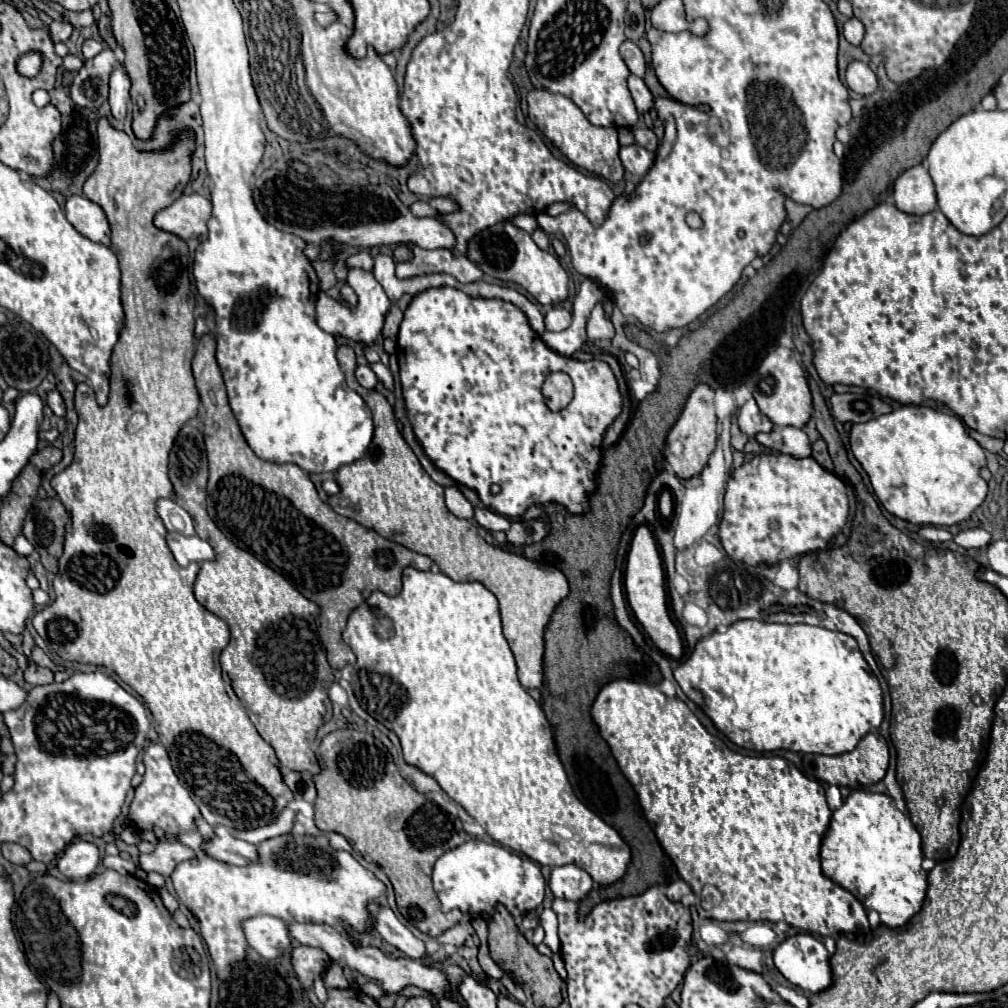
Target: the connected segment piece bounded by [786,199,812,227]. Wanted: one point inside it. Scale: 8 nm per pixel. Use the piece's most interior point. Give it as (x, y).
(796, 212)

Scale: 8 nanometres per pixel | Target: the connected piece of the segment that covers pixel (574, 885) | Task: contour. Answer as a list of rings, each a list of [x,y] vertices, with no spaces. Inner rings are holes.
[[[562,865],[552,869],[548,887],[552,895],[558,899],[580,901],[588,895],[588,891],[592,889],[592,883],[594,883],[592,877],[584,869],[576,865]]]

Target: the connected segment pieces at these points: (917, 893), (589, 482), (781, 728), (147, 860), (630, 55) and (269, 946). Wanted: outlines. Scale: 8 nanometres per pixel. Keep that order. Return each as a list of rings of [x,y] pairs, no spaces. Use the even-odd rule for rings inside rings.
[[[852,791],[840,809],[832,813],[830,827],[822,839],[822,873],[850,891],[866,909],[874,909],[886,927],[902,927],[916,911],[920,911],[926,897],[926,871],[922,869],[922,843],[920,833],[906,813],[902,813],[894,799],[884,793]]]
[[[436,287],[436,289],[428,289],[428,291],[422,291],[420,295],[412,297],[412,301],[404,313],[404,321],[400,323],[400,333],[396,339],[396,355],[398,355],[398,363],[400,363],[402,393],[404,393],[404,401],[406,401],[406,409],[408,409],[408,417],[410,417],[414,435],[420,441],[428,459],[438,469],[442,469],[456,483],[474,489],[486,507],[492,507],[492,511],[496,511],[504,517],[522,517],[532,505],[550,503],[550,501],[562,503],[570,513],[588,511],[588,495],[596,489],[596,471],[600,465],[602,437],[604,437],[608,425],[622,411],[622,397],[620,397],[616,379],[612,375],[612,369],[606,363],[602,363],[602,361],[582,363],[582,361],[576,361],[570,357],[562,357],[562,355],[554,353],[552,349],[548,349],[546,343],[530,329],[526,315],[516,305],[500,301],[500,299],[474,299],[474,297],[454,289],[454,287]],[[554,371],[568,373],[572,383],[574,383],[574,397],[572,397],[570,405],[564,407],[562,411],[556,411],[556,413],[546,407],[542,393],[540,393],[544,379]],[[492,483],[498,483],[502,487],[500,495],[490,495]]]
[[[736,621],[734,625],[728,627],[726,633],[714,631],[708,637],[702,637],[692,655],[674,671],[674,679],[682,687],[688,699],[692,699],[702,711],[712,719],[718,731],[722,731],[732,743],[738,747],[750,749],[750,751],[778,751],[778,749],[790,749],[790,751],[802,751],[806,754],[840,755],[848,753],[856,747],[856,743],[873,730],[879,728],[883,721],[883,692],[880,687],[878,677],[874,671],[868,667],[866,659],[860,655],[856,639],[850,635],[838,633],[838,631],[828,631],[824,627],[812,627],[812,625],[780,625],[780,623],[764,623],[764,621]]]
[[[160,841],[152,853],[140,853],[138,865],[146,873],[156,871],[156,873],[168,877],[180,861],[194,859],[194,857],[196,857],[196,853],[190,847],[182,845],[182,843]]]
[[[624,41],[622,47],[620,47],[620,55],[628,67],[628,71],[636,77],[644,77],[644,71],[646,71],[646,63],[644,63],[644,57],[642,57],[642,51],[638,49],[638,45],[634,41]]]
[[[258,915],[244,921],[244,933],[248,945],[256,949],[264,959],[280,959],[292,949],[288,923],[276,917]]]

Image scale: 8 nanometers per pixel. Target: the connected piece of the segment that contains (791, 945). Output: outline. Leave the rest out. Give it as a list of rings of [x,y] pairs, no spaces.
[[[796,933],[792,937],[786,937],[776,949],[774,949],[774,965],[776,969],[794,985],[800,985],[808,993],[824,991],[832,985],[832,971],[830,971],[830,953],[826,947],[814,939],[810,933]]]

